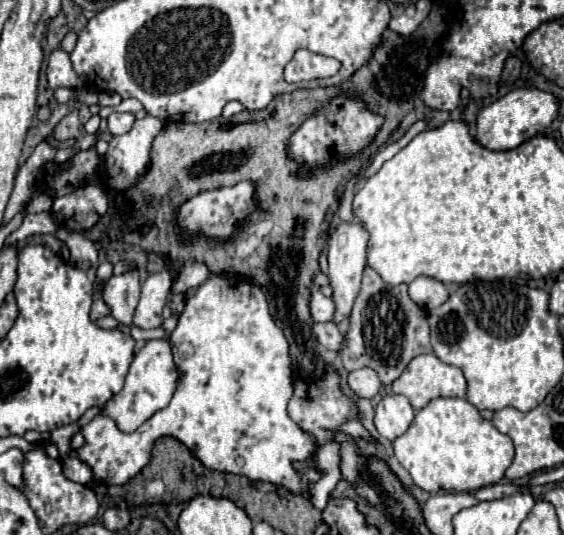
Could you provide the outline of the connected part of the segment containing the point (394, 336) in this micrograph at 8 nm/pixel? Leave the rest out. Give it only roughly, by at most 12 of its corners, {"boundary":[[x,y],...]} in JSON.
{"boundary":[[365,268],[341,350],[393,384],[431,352],[407,284]]}

